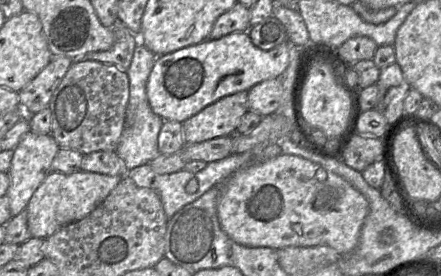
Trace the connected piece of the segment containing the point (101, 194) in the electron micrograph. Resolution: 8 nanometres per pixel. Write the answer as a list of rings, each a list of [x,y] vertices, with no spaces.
[[[82,170],[71,174],[51,171],[34,192],[26,208],[32,237],[45,240],[64,226],[82,220],[106,199],[122,177]]]

